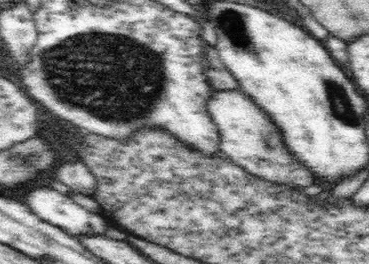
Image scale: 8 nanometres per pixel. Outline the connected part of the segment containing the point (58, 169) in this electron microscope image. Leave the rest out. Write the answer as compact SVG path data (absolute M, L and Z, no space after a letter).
M81 160L59 162L57 166L53 166L52 174L58 180L64 182L70 190L87 196L93 194L95 184L97 184L93 174Z

